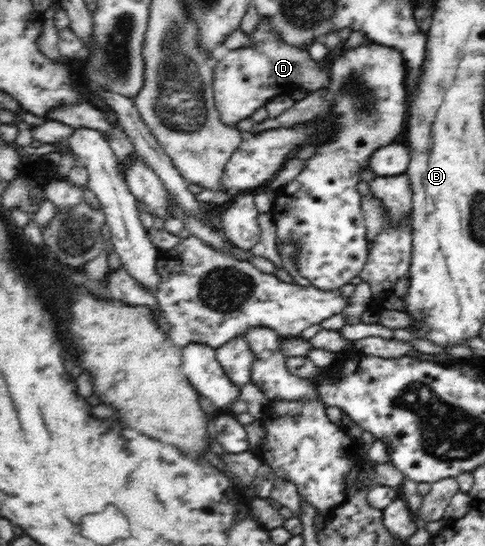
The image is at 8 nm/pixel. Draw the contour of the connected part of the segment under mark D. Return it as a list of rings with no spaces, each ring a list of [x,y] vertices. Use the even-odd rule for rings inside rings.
[[[262,17],[257,29],[248,36],[250,46],[236,48],[236,50],[223,51],[217,56],[217,62],[214,71],[213,97],[215,107],[219,112],[220,118],[224,124],[237,125],[241,120],[250,118],[258,108],[265,106],[272,99],[279,96],[290,96],[295,89],[304,89],[308,92],[318,91],[323,87],[330,85],[330,62],[332,56],[323,58],[321,61],[314,61],[308,53],[308,46],[290,46],[281,41],[277,32],[271,28],[271,23]]]

